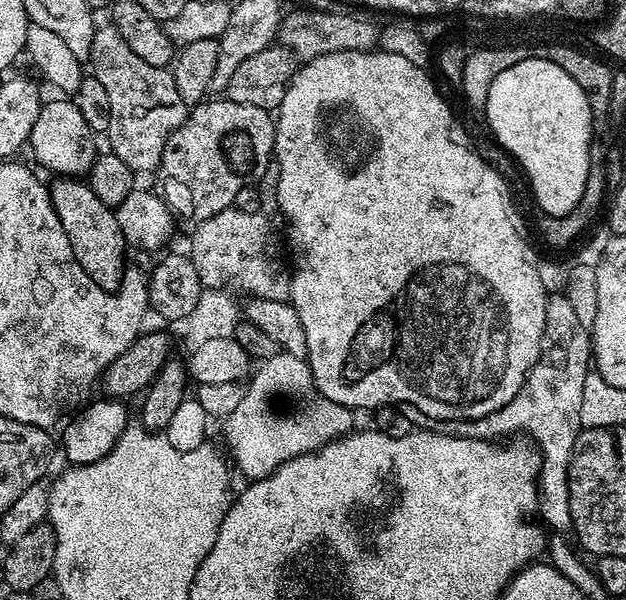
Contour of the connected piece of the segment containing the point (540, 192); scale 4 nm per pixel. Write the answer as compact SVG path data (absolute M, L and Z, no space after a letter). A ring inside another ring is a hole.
M526 58L518 61L518 65L510 65L510 69L502 69L502 73L498 73L498 77L494 77L482 111L483 114L488 114L488 127L492 130L493 137L520 162L520 167L524 170L529 185L532 186L532 195L536 198L537 205L541 207L539 210L545 215L555 217L565 215L575 209L578 201L582 201L582 189L586 189L586 177L590 169L590 141L592 140L592 107L588 104L588 98L582 89L582 85L578 85L578 81L574 81L574 77L570 77L570 73L566 73L566 69L554 65L552 59Z

